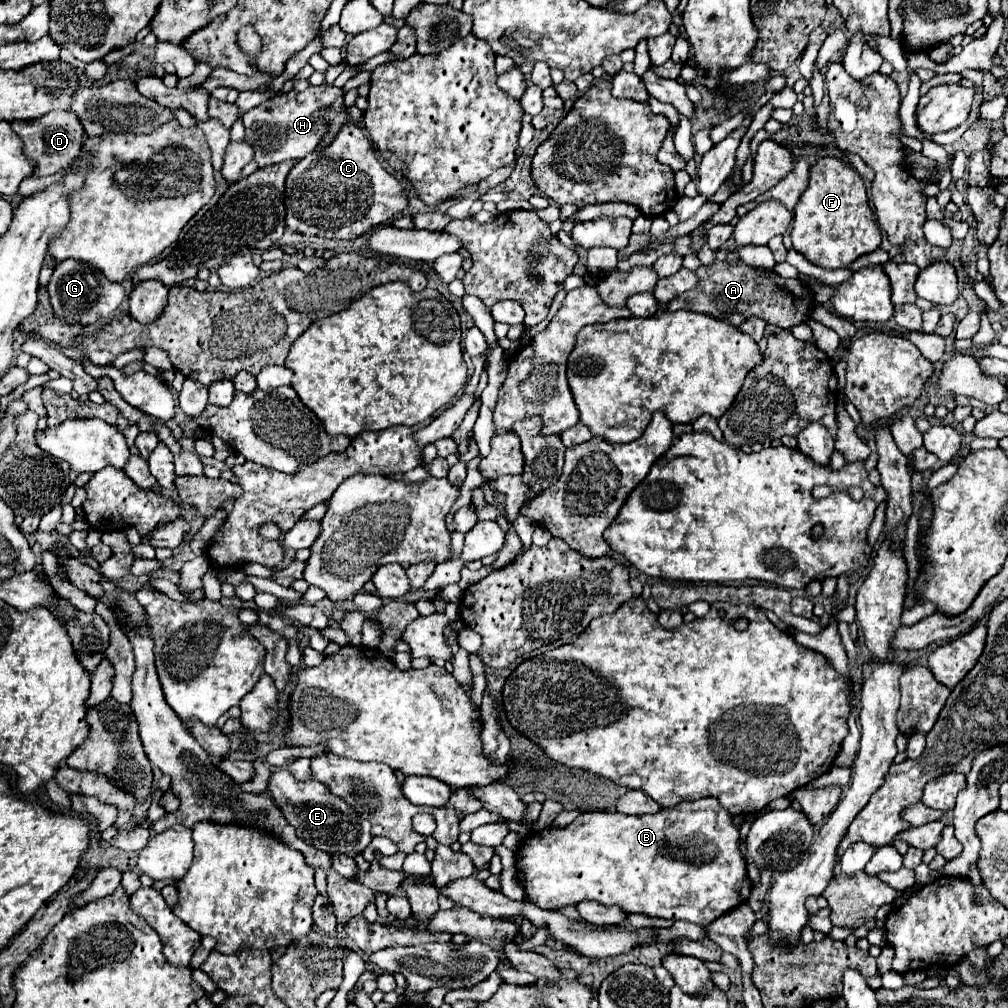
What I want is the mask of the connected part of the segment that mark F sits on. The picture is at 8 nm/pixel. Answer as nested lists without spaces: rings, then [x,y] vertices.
[[[834,156],[820,158],[810,168],[808,188],[802,192],[794,206],[792,220],[792,244],[806,260],[822,268],[846,268],[862,254],[874,252],[882,234],[874,222],[874,214],[868,204],[868,194],[862,176],[846,162]]]

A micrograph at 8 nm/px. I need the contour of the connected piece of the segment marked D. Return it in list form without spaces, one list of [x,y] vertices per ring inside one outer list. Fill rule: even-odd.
[[[72,110],[48,112],[48,116],[42,116],[40,120],[32,120],[32,122],[16,122],[12,124],[12,130],[22,138],[24,154],[28,158],[34,158],[36,176],[50,176],[68,168],[82,150],[84,128],[80,120],[76,120],[76,114]]]

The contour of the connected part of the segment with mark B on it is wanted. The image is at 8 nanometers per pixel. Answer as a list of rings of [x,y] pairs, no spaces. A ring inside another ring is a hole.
[[[700,798],[700,800],[684,802],[684,804],[680,802],[672,808],[662,808],[656,814],[644,814],[644,816],[626,816],[620,812],[616,812],[616,814],[584,812],[566,828],[546,828],[544,832],[532,832],[528,838],[524,838],[518,852],[516,852],[516,874],[518,874],[526,894],[530,896],[530,900],[534,904],[540,904],[540,908],[562,908],[562,906],[578,904],[582,900],[596,900],[596,902],[602,902],[606,906],[616,904],[630,914],[640,912],[640,914],[654,916],[654,918],[688,920],[688,922],[696,922],[700,926],[706,926],[706,924],[714,922],[716,918],[720,918],[722,914],[744,904],[750,896],[750,890],[752,890],[752,882],[746,874],[746,862],[738,850],[738,826],[732,822],[732,816],[728,812],[724,812],[724,808],[720,808],[720,804],[714,798]]]

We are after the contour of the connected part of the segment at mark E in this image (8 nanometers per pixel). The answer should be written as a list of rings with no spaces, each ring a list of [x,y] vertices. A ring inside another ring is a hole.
[[[280,768],[270,774],[268,780],[268,796],[280,804],[284,818],[288,824],[294,824],[296,836],[300,836],[306,844],[320,848],[328,854],[362,854],[362,850],[370,844],[370,822],[362,820],[344,800],[328,792],[324,784],[318,780],[296,780],[286,768]]]

